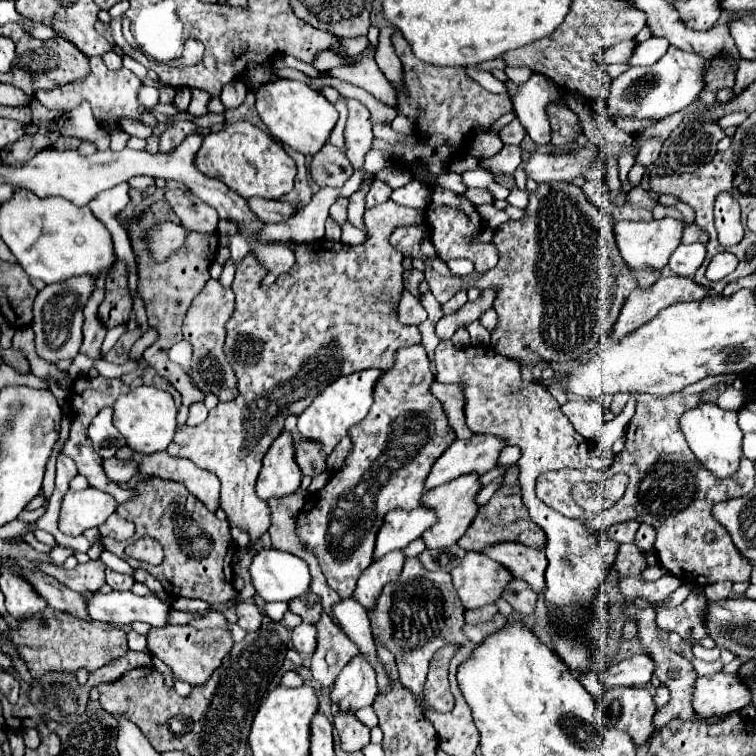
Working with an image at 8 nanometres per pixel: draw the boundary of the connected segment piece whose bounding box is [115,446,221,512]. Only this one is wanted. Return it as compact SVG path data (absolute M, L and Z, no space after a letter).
M128 446L120 448L116 458L121 460L135 460L139 464L139 473L142 475L157 476L165 480L175 480L187 486L191 494L195 494L211 512L219 508L219 478L207 470L197 468L191 460L169 456L167 452L155 452L143 455L133 451Z

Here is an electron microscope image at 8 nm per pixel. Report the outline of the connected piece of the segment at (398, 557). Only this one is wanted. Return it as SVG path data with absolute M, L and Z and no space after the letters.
M403 550L389 552L387 556L383 556L383 560L375 560L371 566L363 570L363 576L359 576L353 598L361 602L365 608L373 608L381 588L387 582L393 582L399 578L403 564L405 564Z

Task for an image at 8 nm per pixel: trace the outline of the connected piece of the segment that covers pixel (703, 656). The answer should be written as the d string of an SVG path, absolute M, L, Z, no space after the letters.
M695 644L695 646L693 646L693 656L699 658L699 660L705 660L705 662L713 662L713 660L719 660L719 648L707 650L707 648Z

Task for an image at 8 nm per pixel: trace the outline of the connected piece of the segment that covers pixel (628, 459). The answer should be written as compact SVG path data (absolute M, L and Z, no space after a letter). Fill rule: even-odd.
M675 392L671 396L635 394L635 398L637 398L637 412L627 426L627 434L625 434L627 444L625 444L625 450L621 450L617 454L617 472L625 472L631 478L629 478L629 486L625 490L625 496L617 502L617 506L613 506L611 510L599 512L599 514L591 514L591 512L581 510L571 500L571 494L569 494L569 490L571 490L571 486L575 484L575 478L577 478L575 474L579 474L579 478L581 478L581 472L575 472L575 470L557 470L557 472L547 472L547 474L539 476L537 478L539 500L543 500L547 506L561 512L568 518L587 518L589 526L595 532L603 532L615 522L641 518L647 512L649 524L657 530L655 550L659 554L661 566L667 572L671 572L673 576L677 576L679 580L683 580L687 584L697 584L697 586L707 586L707 584L717 584L717 582L727 582L727 580L729 582L749 582L751 564L735 548L729 532L719 522L715 522L715 518L711 516L711 506L721 502L721 500L739 498L739 496L745 496L747 492L751 492L753 486L755 486L755 470L749 468L749 484L735 484L735 482L725 480L725 486L721 486L721 482L715 480L715 476L711 476L699 464L699 460L695 460L695 456L691 456L691 448L687 448L687 440L683 440L683 432L679 432L679 416L681 416L681 412L695 408L695 404L701 404L703 402L701 394L683 394L683 392ZM707 532L713 532L715 540L707 542L705 540Z

